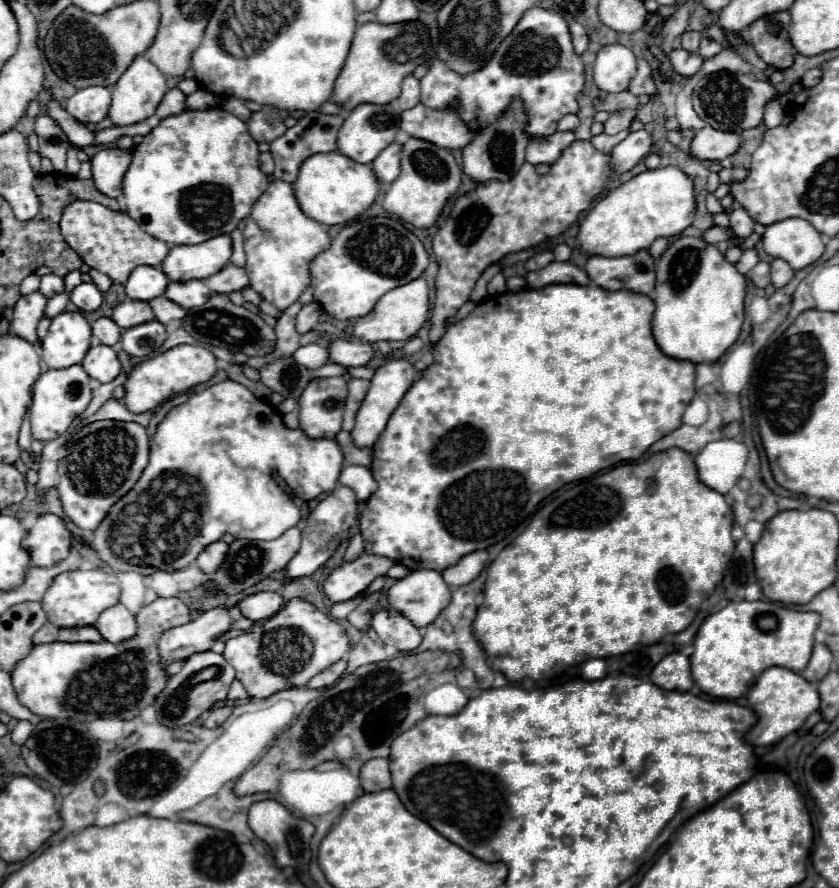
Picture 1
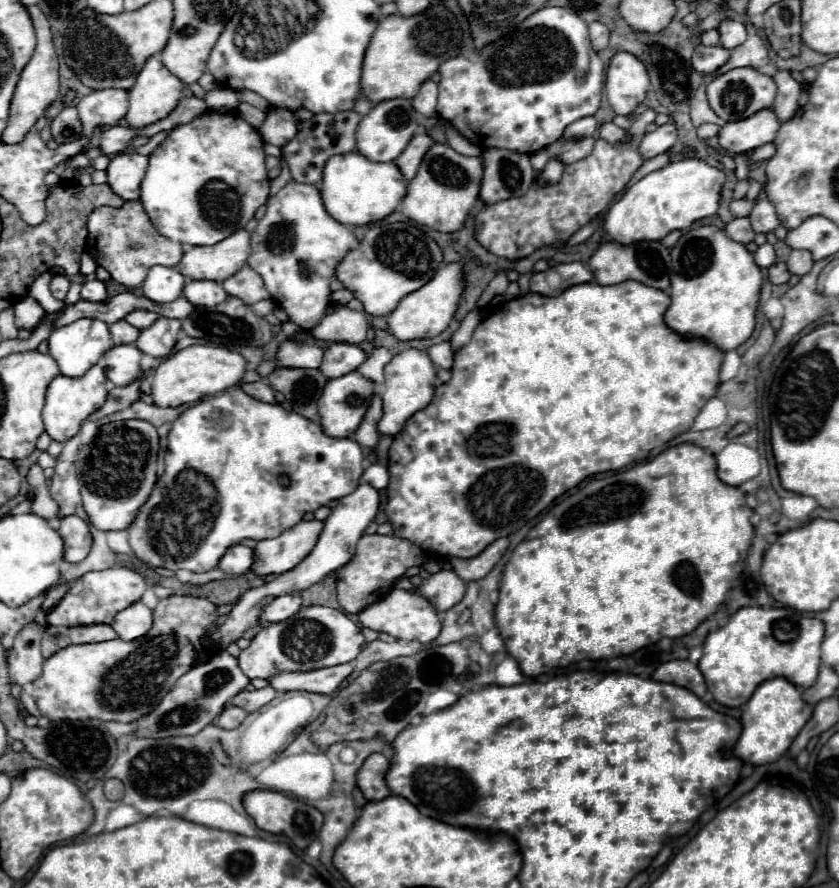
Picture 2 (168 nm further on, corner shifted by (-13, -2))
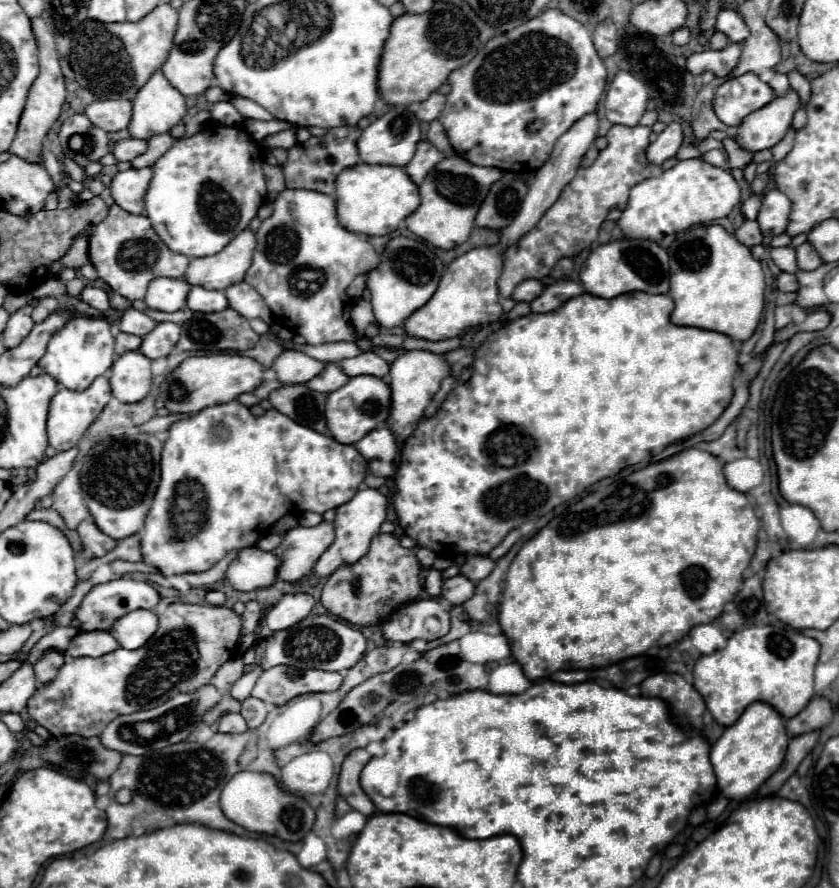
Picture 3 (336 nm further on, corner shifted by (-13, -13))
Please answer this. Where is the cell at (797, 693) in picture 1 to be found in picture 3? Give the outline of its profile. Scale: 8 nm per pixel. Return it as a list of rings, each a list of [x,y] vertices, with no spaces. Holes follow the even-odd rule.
[[[766,702],[750,704],[738,718],[738,722],[734,726],[728,726],[710,750],[710,762],[714,766],[720,792],[732,800],[750,798],[758,790],[758,786],[766,778],[770,778],[774,770],[778,770],[786,756],[788,742],[790,736],[786,732],[786,720],[782,718],[782,714]]]

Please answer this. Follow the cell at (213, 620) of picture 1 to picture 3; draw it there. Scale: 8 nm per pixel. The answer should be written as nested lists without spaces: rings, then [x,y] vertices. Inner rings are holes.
[[[360,488],[354,498],[342,506],[336,508],[336,520],[334,520],[334,530],[336,530],[336,538],[330,544],[330,548],[318,558],[316,566],[312,568],[312,572],[302,580],[304,584],[316,586],[322,578],[328,578],[330,574],[334,574],[340,566],[348,566],[358,562],[358,558],[362,558],[370,546],[370,540],[378,534],[382,522],[386,520],[386,510],[388,510],[388,500],[384,494],[380,494],[374,488]]]

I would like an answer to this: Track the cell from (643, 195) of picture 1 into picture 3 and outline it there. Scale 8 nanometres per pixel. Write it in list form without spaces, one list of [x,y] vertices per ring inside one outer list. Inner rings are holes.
[[[692,158],[682,160],[674,168],[636,184],[630,190],[630,198],[618,220],[618,226],[622,234],[630,240],[660,242],[666,234],[678,234],[688,230],[690,226],[708,224],[728,216],[738,202],[740,186],[728,170]]]

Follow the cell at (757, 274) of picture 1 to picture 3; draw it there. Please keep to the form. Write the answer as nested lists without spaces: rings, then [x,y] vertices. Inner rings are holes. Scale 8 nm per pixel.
[[[782,272],[776,278],[776,284],[778,284],[778,290],[782,290],[782,292],[796,292],[798,290],[798,282],[796,282],[796,276],[794,274]]]

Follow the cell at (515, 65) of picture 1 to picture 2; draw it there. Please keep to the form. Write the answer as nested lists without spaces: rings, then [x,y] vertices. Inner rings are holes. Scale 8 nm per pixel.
[[[542,7],[526,17],[510,35],[488,43],[478,57],[454,57],[440,65],[442,93],[438,95],[438,117],[446,119],[464,139],[480,149],[502,147],[518,153],[536,153],[558,141],[566,125],[594,115],[600,107],[604,85],[604,63],[590,45],[588,25],[564,7]]]

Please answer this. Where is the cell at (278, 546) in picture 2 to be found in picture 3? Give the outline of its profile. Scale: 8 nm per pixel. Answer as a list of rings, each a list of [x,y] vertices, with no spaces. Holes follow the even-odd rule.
[[[322,522],[314,528],[296,526],[286,532],[282,544],[272,550],[272,554],[280,558],[278,578],[284,582],[298,582],[308,576],[332,540],[334,526],[330,522]]]

